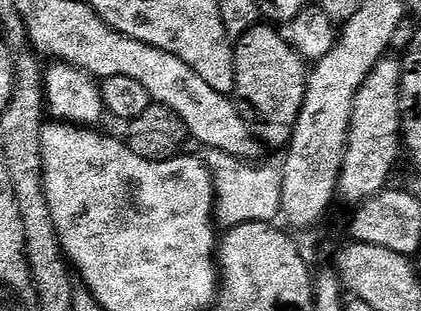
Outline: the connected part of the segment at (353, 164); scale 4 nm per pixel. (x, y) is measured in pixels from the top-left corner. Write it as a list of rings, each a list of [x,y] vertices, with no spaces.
[[[386,57],[378,61],[367,81],[359,85],[351,105],[347,145],[337,182],[340,198],[345,198],[352,205],[360,205],[386,190],[390,186],[389,174],[397,163],[397,154],[402,154],[402,151],[401,61],[397,57]]]

